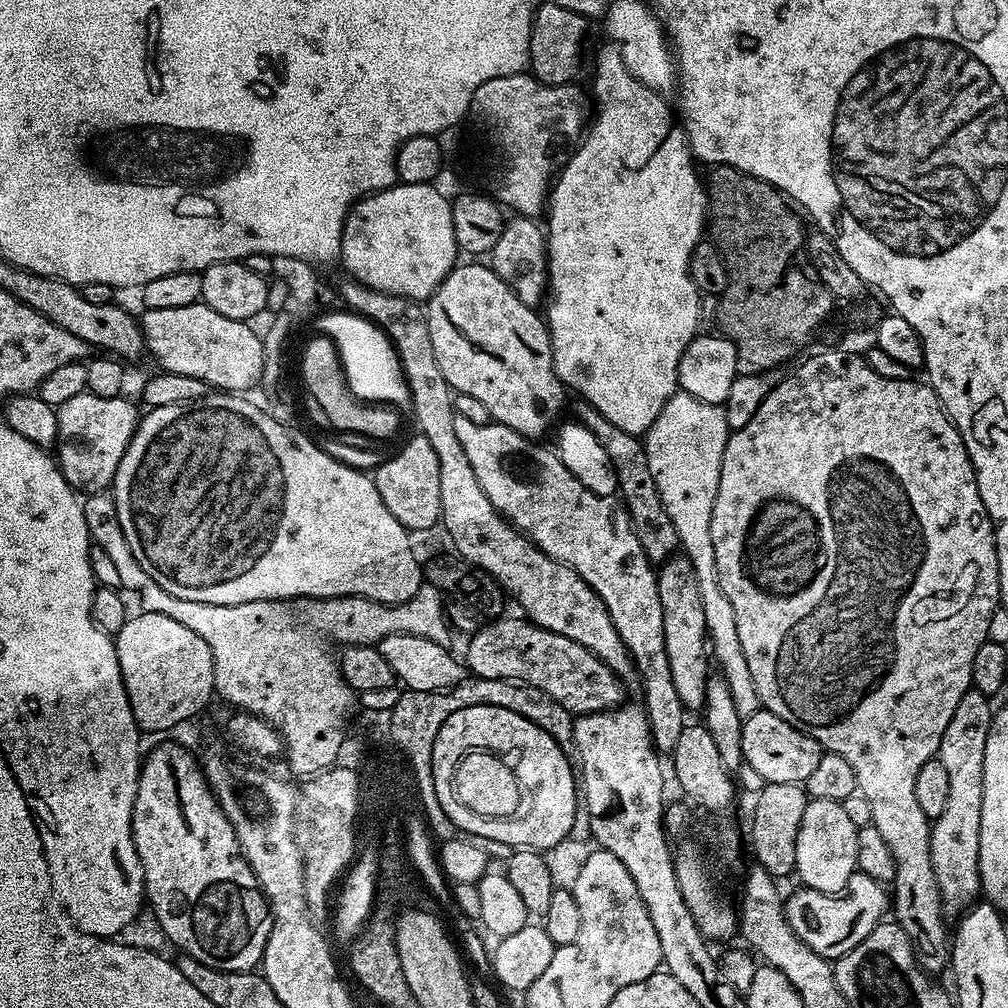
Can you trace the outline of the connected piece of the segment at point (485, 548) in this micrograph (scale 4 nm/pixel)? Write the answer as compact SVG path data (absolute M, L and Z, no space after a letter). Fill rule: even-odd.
M345 279L345 284L340 288L340 296L345 300L347 307L353 313L359 314L366 320L371 320L377 328L388 335L388 341L396 348L396 356L400 359L400 368L404 371L404 380L408 383L408 393L412 396L410 413L416 419L419 435L434 446L434 454L438 454L438 478L442 486L442 506L440 518L442 528L448 531L452 544L457 553L477 564L482 570L486 570L495 578L500 587L509 597L512 596L520 603L520 608L525 617L539 628L550 630L554 634L562 634L593 652L596 657L610 670L620 677L621 681L636 680L638 673L636 665L632 662L632 656L626 650L614 622L610 618L608 608L598 598L598 594L583 580L570 566L550 558L534 541L528 539L504 519L496 508L486 498L482 486L478 486L478 478L474 478L474 470L470 470L470 462L466 462L466 454L454 434L454 393L451 386L442 378L442 370L438 370L438 358L434 358L434 346L430 343L430 330L425 309L415 300L407 300L405 296L395 296L368 288L364 284L358 284L355 280Z

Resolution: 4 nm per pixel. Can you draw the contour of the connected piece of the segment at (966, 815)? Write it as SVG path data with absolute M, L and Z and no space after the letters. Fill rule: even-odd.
M970 690L962 694L946 734L942 734L938 759L950 778L950 794L946 798L946 810L930 827L930 858L934 862L934 878L938 878L938 890L945 913L956 918L977 903L981 895L978 870L978 838L982 826L982 790L984 789L984 763L986 762L986 734L994 715L993 702L980 691Z

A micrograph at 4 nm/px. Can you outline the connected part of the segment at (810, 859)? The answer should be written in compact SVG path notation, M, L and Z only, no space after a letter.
M809 799L802 813L802 826L798 826L795 875L806 888L819 892L842 892L846 882L857 872L858 829L846 815L843 804Z

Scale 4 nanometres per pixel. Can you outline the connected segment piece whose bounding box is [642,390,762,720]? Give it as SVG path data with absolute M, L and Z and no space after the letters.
M678 390L666 402L666 406L643 437L642 443L662 506L666 514L670 514L670 522L674 522L674 530L680 539L679 547L694 566L694 574L702 594L703 613L713 659L720 662L720 674L730 686L735 710L745 720L758 712L762 705L738 639L734 608L720 589L718 570L714 562L714 542L710 538L710 518L714 514L722 454L726 450L729 435L730 429L721 405L707 404L688 392Z

